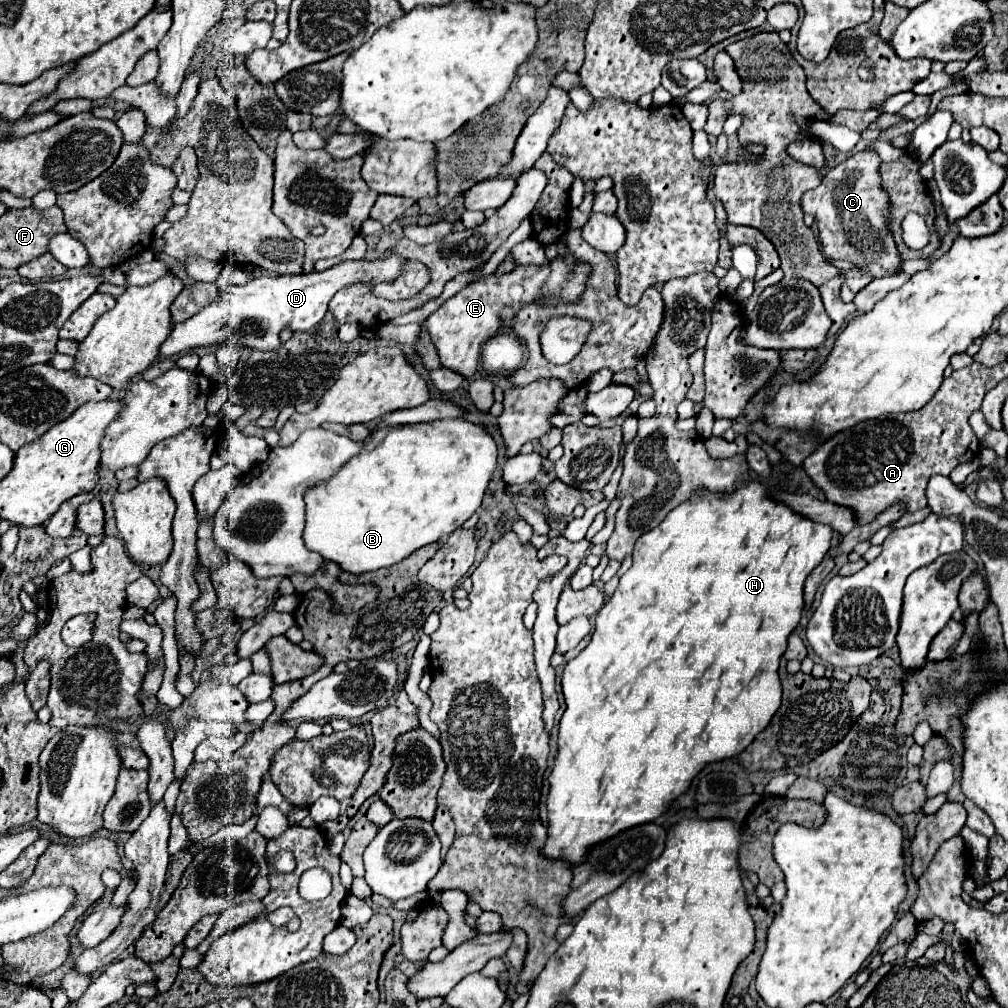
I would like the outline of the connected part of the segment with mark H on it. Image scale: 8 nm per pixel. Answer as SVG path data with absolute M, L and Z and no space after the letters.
M750 482L748 486L740 486L736 494L726 498L718 498L716 494L700 494L692 502L684 502L668 514L668 518L648 534L642 534L634 546L634 562L630 570L620 578L620 584L608 604L596 614L596 630L592 634L590 644L566 664L562 678L564 678L564 698L566 698L566 712L560 720L558 728L558 754L554 758L554 766L550 772L550 792L548 792L548 840L540 848L540 854L554 860L568 860L570 864L582 862L584 854L598 842L610 840L616 834L654 822L662 816L674 798L686 794L694 776L708 764L730 760L738 756L758 732L762 732L768 722L772 720L774 712L780 708L782 688L778 678L778 664L786 650L786 640L790 632L798 626L800 614L804 608L804 580L814 570L820 560L826 556L830 548L832 528L826 524L812 522L800 514L794 514L782 502L776 502L768 496L768 488L760 482Z

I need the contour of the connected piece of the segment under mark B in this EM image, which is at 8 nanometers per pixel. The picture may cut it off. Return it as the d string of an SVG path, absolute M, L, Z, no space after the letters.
M446 418L446 420L432 420L432 422L424 422L424 424L408 424L394 426L394 428L386 428L377 431L372 440L365 445L360 454L356 454L354 458L350 458L330 480L320 482L316 486L312 486L306 494L304 494L304 502L306 502L306 528L304 528L304 542L306 548L312 552L318 552L322 558L332 560L340 566L340 570L350 572L350 574L362 574L362 572L372 572L372 570L380 570L380 568L388 568L392 564L402 562L404 558L408 558L408 554L416 552L418 548L438 542L440 538L452 534L454 530L458 530L482 504L482 496L486 492L486 486L492 478L492 472L496 468L496 456L498 456L498 448L496 442L492 440L492 436L482 428L476 426L468 420L462 418Z

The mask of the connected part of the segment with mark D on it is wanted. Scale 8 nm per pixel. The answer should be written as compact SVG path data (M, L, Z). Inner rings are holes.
M388 256L374 262L340 262L330 270L324 272L310 272L310 274L298 274L298 276L256 276L254 280L236 286L228 284L224 290L218 290L218 296L212 304L208 304L204 310L200 310L196 316L188 318L186 322L176 324L164 344L160 346L160 356L172 356L182 354L198 346L210 346L210 344L226 344L234 340L240 346L248 346L254 350L274 350L280 346L280 330L284 326L290 326L290 330L310 330L316 326L326 310L332 296L350 284L356 282L390 282L394 280L402 266L404 258Z

